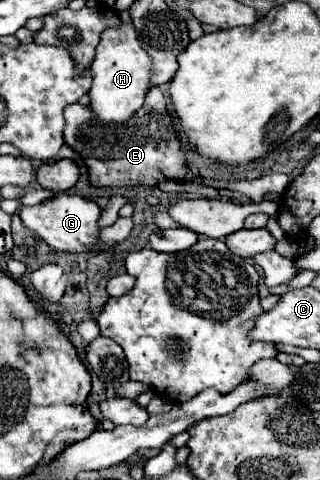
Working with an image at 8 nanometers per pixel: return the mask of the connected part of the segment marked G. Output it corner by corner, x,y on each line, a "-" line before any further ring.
67,193
55,195
49,203
41,203
35,207
21,207
19,213
27,229
35,231
49,247
67,253
83,253
99,243
99,235
101,235
101,227
97,223
99,215
101,209
97,207
95,201
89,201
79,195
67,195

